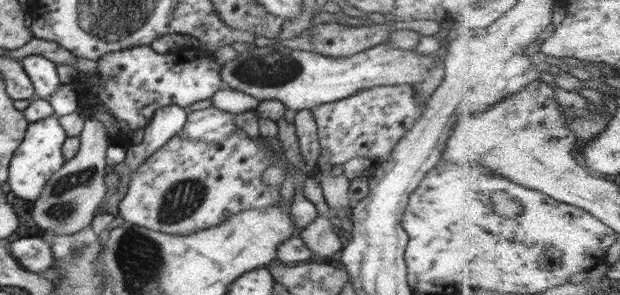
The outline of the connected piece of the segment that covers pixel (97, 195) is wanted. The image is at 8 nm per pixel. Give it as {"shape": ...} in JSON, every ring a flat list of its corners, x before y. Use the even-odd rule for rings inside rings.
{"shape":[[86,116,82,131,79,133,79,152,53,173,47,181,40,197,34,202,34,221,44,227,46,235,70,235,86,227,102,205,106,191,106,157,110,143,107,129,95,117]]}

